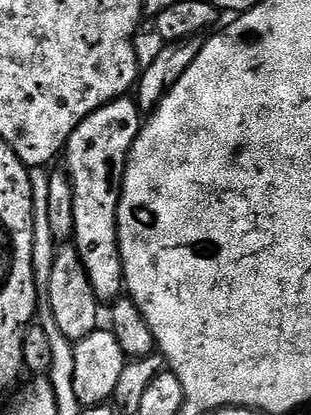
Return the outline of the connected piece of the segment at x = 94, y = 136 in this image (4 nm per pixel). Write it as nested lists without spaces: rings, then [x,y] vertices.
[[[130,96],[119,97],[89,114],[69,135],[65,146],[65,172],[71,181],[73,197],[70,232],[75,233],[73,244],[87,272],[91,290],[103,303],[114,302],[125,289],[123,264],[119,259],[117,211],[123,168],[140,128],[139,106]]]

